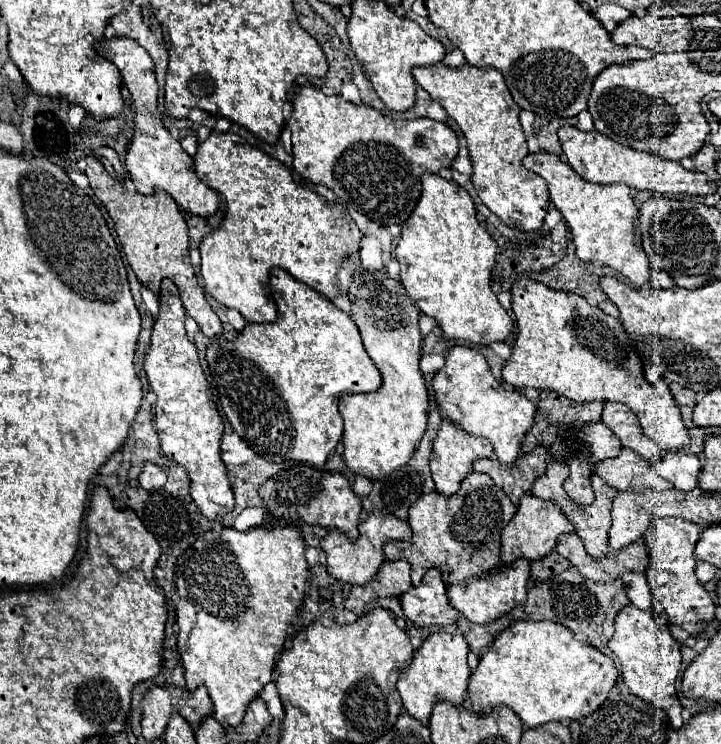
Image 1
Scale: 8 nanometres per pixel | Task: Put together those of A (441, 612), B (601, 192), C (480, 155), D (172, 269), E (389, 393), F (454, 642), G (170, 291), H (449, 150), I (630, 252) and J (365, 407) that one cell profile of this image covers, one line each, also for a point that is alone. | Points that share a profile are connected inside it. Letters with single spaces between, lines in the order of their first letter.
A
B I
C
D
E J
F
G
H

